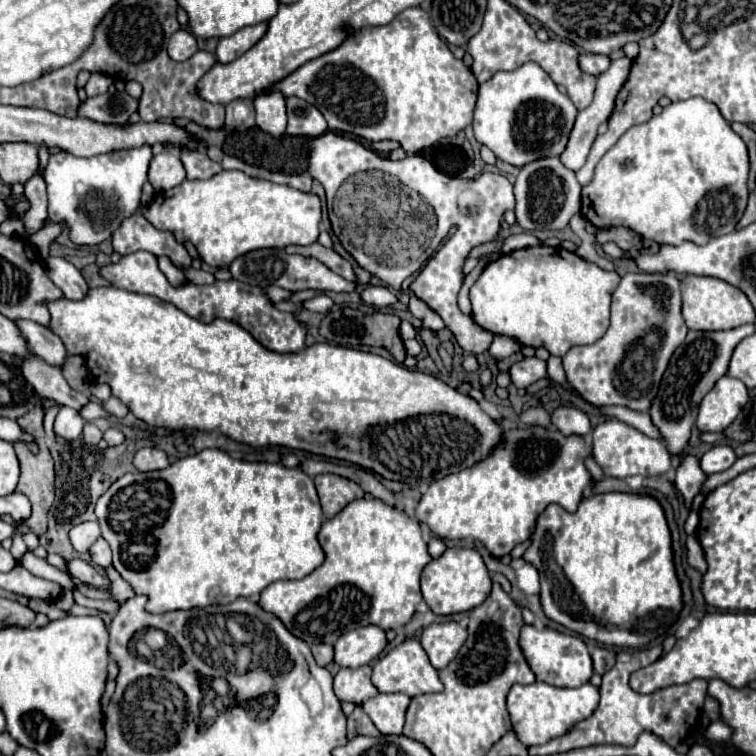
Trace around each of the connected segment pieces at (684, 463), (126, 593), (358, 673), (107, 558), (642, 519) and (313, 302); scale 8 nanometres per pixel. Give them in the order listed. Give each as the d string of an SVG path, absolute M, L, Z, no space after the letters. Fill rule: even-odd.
M687 450L677 456L677 476L675 476L675 488L681 492L683 502L687 508L691 508L693 498L699 494L703 480L707 474L703 474L699 466L699 458L695 454L689 454Z
M113 566L107 570L107 576L111 578L111 600L113 602L125 602L129 600L131 596L135 596L135 592L131 590L131 586L113 570Z
M371 666L361 668L341 668L335 676L335 694L343 702L363 704L365 700L377 696L377 688L371 682Z
M99 538L93 546L91 546L91 560L93 560L93 564L97 564L97 566L101 566L101 568L109 568L111 566L111 548L109 548L109 544L103 540L103 538Z
M597 494L583 498L573 514L557 504L549 504L537 518L531 546L525 550L523 560L533 564L541 576L541 606L547 618L607 646L649 646L667 636L683 610L683 592L673 564L667 518L661 504L647 494Z
M325 294L313 296L313 298L303 302L303 308L311 310L311 312L327 312L331 306L333 306L333 300L329 296L325 296Z

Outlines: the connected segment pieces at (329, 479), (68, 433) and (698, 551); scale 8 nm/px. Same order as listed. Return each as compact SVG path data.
M319 474L313 478L313 482L317 488L325 518L333 518L351 500L363 498L363 490L355 482L337 474Z
M61 406L59 414L55 418L55 434L63 436L65 440L75 440L81 436L83 424L85 424L85 420L79 416L77 410L73 410L69 406Z
M695 534L687 536L687 560L693 568L697 568L701 574L707 572L707 560L703 558L703 548L699 546L699 540L695 538Z

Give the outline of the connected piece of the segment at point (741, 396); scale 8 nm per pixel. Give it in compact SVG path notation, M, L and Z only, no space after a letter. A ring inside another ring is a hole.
M723 376L711 388L711 392L701 400L697 414L697 428L701 432L721 432L739 414L739 410L749 400L747 386L731 376Z

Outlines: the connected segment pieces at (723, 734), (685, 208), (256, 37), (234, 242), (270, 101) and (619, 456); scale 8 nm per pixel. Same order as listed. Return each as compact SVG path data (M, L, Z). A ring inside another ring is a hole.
M715 720L715 722L709 724L705 736L707 736L709 740L713 740L713 742L725 742L725 740L731 738L731 728L729 728L727 724L723 724L721 720Z
M689 98L669 104L659 116L629 128L619 138L599 160L593 180L583 186L581 214L597 228L625 226L661 246L679 246L681 242L703 244L735 230L747 206L747 176L749 156L745 142L731 130L715 104L703 98Z
M259 22L259 24L245 26L245 28L237 30L233 36L221 38L219 46L217 46L217 60L225 64L225 62L239 58L251 46L255 46L263 38L265 32L267 32L267 22Z
M223 170L209 180L185 180L183 184L159 192L143 210L143 216L159 230L171 232L179 244L191 242L205 264L211 268L227 268L235 258L259 248L285 248L289 244L313 244L319 236L321 202L315 194L305 194L295 188L273 184L259 178L249 178L239 170Z
M271 90L267 94L255 96L255 114L257 114L257 126L271 134L281 136L287 126L287 112L285 112L285 96L279 94L279 90Z
M606 420L603 424L595 426L593 458L601 466L603 474L613 476L613 478L627 478L633 474L659 476L659 474L667 474L673 468L673 458L669 456L665 444L661 440L649 438L643 432L635 430L633 426L629 426L625 422L619 422L619 420Z

